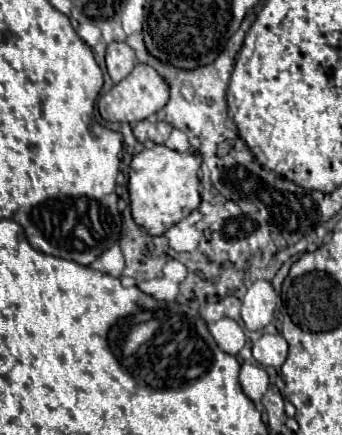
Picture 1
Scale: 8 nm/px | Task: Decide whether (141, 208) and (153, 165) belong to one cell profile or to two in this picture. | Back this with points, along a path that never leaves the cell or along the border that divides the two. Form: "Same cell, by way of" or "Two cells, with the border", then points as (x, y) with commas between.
Same cell, by way of (141, 187)

